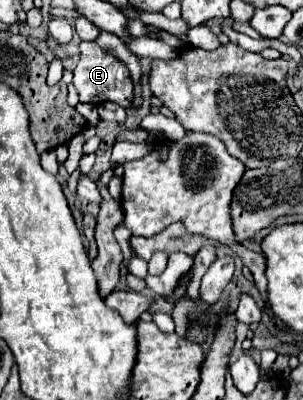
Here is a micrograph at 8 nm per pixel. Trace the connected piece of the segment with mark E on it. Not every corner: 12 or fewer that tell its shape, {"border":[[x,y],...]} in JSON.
{"border":[[94,42],[80,44],[80,102],[130,108],[128,68]]}

